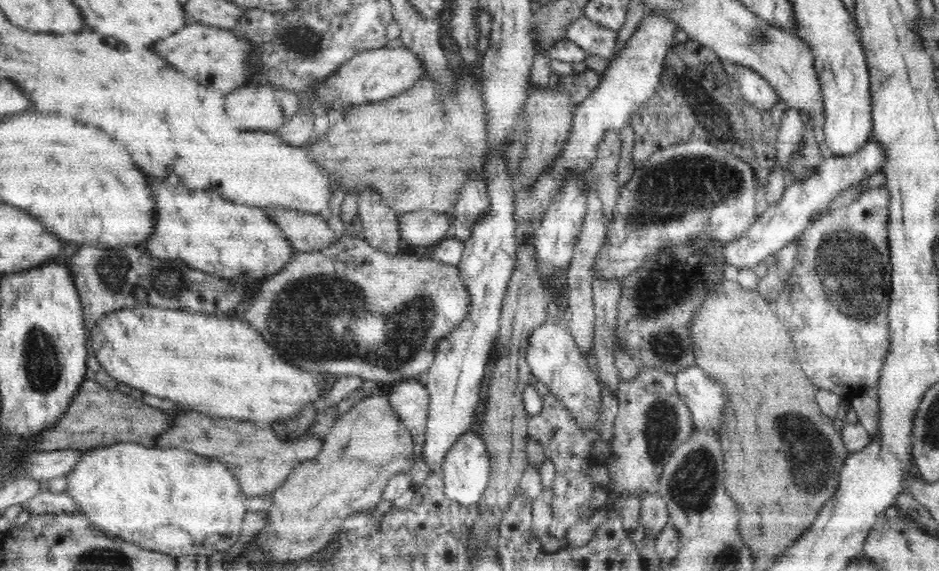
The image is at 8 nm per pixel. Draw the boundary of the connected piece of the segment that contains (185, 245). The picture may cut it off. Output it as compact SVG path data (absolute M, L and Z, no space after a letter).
M150 179L155 208L152 234L140 244L152 258L181 260L196 270L224 279L266 279L282 270L295 250L262 207L226 200L218 194L178 188Z

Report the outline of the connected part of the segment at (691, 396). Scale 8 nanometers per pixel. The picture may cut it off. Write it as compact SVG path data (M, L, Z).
M694 364L676 372L675 387L684 404L690 409L693 426L698 429L712 429L719 436L727 390L717 382L712 382L712 379L712 375L702 372Z

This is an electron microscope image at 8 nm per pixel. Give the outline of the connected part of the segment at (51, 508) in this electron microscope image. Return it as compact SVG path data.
M67 489L60 493L40 492L24 501L21 506L27 510L30 515L40 515L42 513L78 513L79 506L75 500L68 494Z

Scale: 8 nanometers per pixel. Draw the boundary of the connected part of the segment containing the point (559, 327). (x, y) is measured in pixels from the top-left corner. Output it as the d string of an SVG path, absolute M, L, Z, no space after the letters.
M548 319L544 324L537 326L529 336L527 361L532 377L541 380L550 392L558 397L558 401L572 413L578 426L582 425L582 429L595 427L602 404L600 380L588 367L574 337L564 324Z

